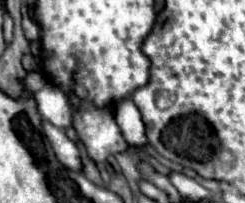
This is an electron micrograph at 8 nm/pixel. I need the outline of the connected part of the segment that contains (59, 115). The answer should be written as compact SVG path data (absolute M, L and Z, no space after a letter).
M53 84L43 86L39 92L35 92L35 100L37 100L39 114L47 122L51 122L53 126L57 126L61 130L67 130L73 126L75 112L73 112L65 92L59 86L53 86Z

